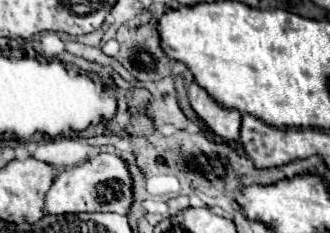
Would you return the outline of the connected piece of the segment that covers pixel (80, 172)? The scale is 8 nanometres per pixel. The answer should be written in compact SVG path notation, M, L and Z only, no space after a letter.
M98 153L82 165L64 169L56 175L48 195L46 195L46 213L64 215L64 213L82 213L82 211L112 211L128 215L134 203L134 185L128 163L112 153Z

